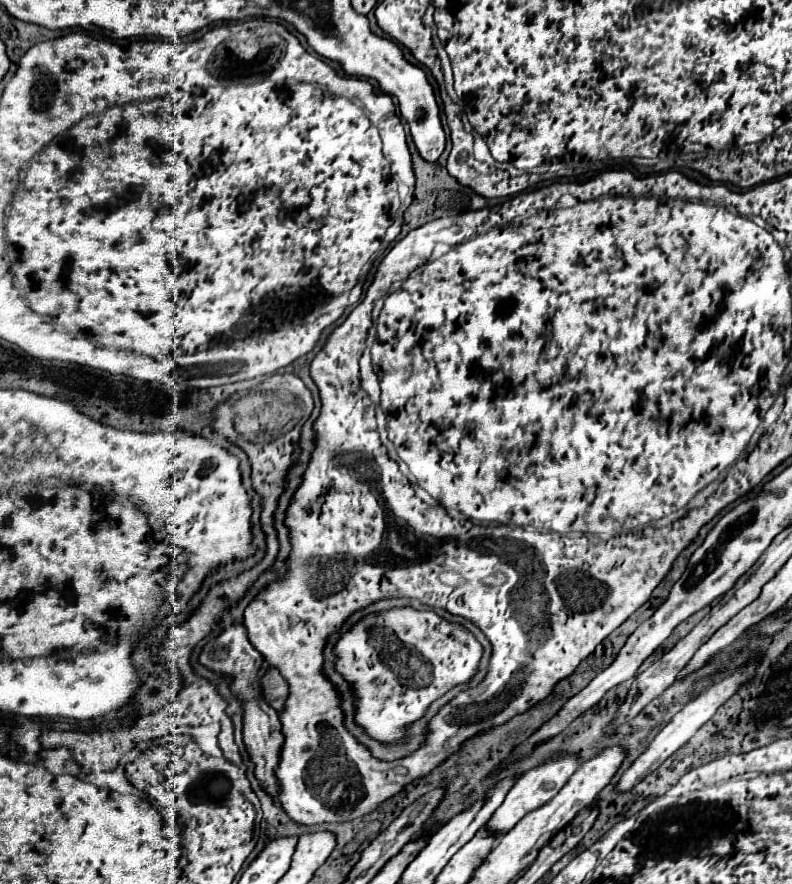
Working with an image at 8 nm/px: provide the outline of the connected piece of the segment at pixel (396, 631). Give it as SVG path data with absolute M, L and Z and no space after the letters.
M394 607L380 613L370 613L356 621L350 629L342 631L334 643L334 669L348 681L356 715L354 721L364 733L382 745L396 745L408 737L408 727L418 721L432 701L442 697L452 687L468 683L476 673L482 659L482 645L476 637L458 623L448 623L444 617L430 609L416 611L412 607Z

